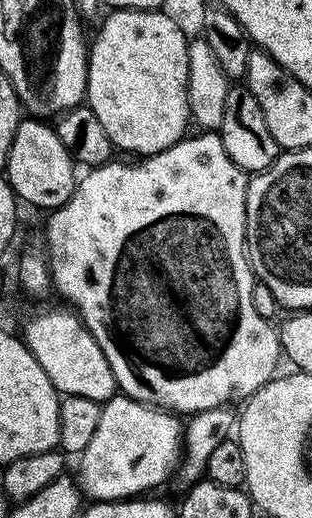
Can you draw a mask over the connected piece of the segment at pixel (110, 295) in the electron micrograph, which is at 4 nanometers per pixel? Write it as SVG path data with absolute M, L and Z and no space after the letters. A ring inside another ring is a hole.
M214 131L199 132L199 137L187 135L182 140L177 141L172 147L168 147L159 153L151 153L143 156L135 165L125 165L122 161L111 159L105 165L95 165L89 171L77 178L74 186L74 194L68 199L68 203L64 203L59 209L53 210L49 214L50 217L46 221L46 241L44 240L44 248L46 256L50 262L50 279L52 282L52 289L55 294L59 293L66 302L72 306L73 312L78 314L78 317L88 327L88 331L92 335L92 339L96 339L96 343L100 343L100 351L104 351L104 359L108 359L108 367L112 367L112 375L116 379L118 389L121 390L125 396L130 397L134 401L142 401L145 405L152 405L160 409L167 410L175 415L193 415L200 411L208 411L217 405L226 405L230 403L233 397L242 397L241 399L249 399L260 387L264 387L269 381L274 380L278 369L278 357L283 356L282 342L280 340L280 333L277 328L274 329L269 320L261 317L256 311L255 305L252 304L252 287L256 284L256 278L253 269L250 268L250 260L246 257L246 186L248 184L247 174L242 172L240 167L236 167L236 163L232 163L232 159L228 159L228 151L224 151L224 143L221 136Z

